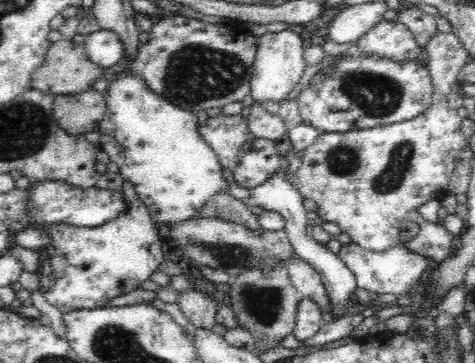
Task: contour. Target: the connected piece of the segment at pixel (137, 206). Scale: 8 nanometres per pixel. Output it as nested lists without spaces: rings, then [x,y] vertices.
[[[124,180],[120,191],[126,198],[126,210],[104,226],[88,230],[58,223],[49,224],[44,228],[43,232],[50,235],[52,241],[46,245],[46,248],[35,249],[39,256],[36,271],[40,275],[38,290],[52,306],[56,306],[62,313],[71,310],[92,310],[106,307],[112,298],[136,290],[144,280],[148,280],[152,276],[153,272],[158,271],[158,266],[165,259],[163,252],[165,244],[159,236],[159,230],[147,208],[136,196],[134,187]]]

